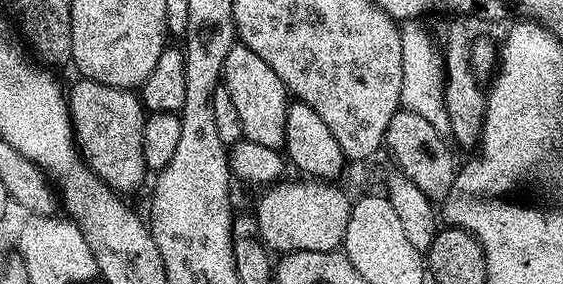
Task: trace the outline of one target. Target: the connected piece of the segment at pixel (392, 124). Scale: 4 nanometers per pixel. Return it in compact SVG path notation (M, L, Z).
M400 108L393 120L389 120L389 128L383 137L386 153L391 153L399 165L396 166L398 173L413 180L413 184L417 184L417 188L425 192L432 204L442 204L449 196L457 169L456 151L449 145L448 139L443 139L439 134L442 134L440 127L435 126L429 118Z

